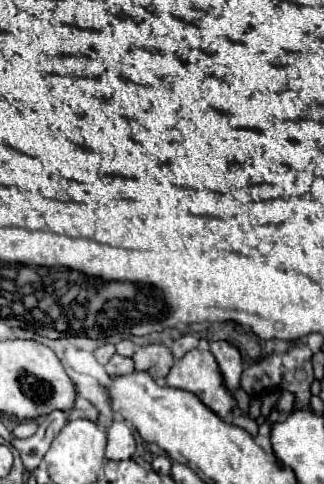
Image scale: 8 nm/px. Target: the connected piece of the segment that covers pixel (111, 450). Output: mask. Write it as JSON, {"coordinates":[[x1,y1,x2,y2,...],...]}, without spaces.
{"coordinates":[[120,418,112,422,108,428,108,446,106,446,106,458,110,460,128,460,136,452,136,440,128,428,128,424]]}

